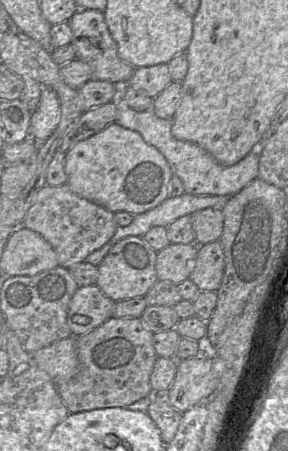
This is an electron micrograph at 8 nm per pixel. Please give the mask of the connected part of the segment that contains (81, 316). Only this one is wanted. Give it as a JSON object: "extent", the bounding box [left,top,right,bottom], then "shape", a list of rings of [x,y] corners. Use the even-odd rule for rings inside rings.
{"extent":[67,285,114,336],"shape":[[[96,285],[78,287],[67,312],[72,336],[84,335],[106,322],[112,317],[114,303]]]}

